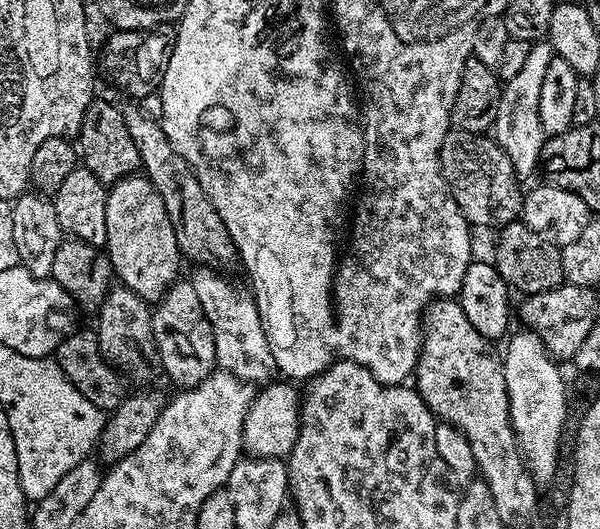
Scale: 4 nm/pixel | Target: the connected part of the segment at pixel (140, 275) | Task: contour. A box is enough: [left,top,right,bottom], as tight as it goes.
[103,173,183,304]

